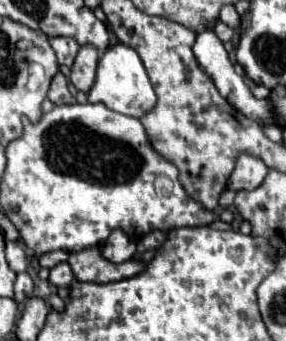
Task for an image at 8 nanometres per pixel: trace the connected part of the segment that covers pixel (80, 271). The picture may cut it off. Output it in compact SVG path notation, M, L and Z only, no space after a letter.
M91 247L87 251L79 251L79 253L71 253L67 263L71 265L75 279L83 281L83 283L113 283L113 281L121 281L121 279L129 279L133 275L137 275L139 271L143 271L143 263L141 261L127 261L127 263L111 263L101 255L99 247Z

